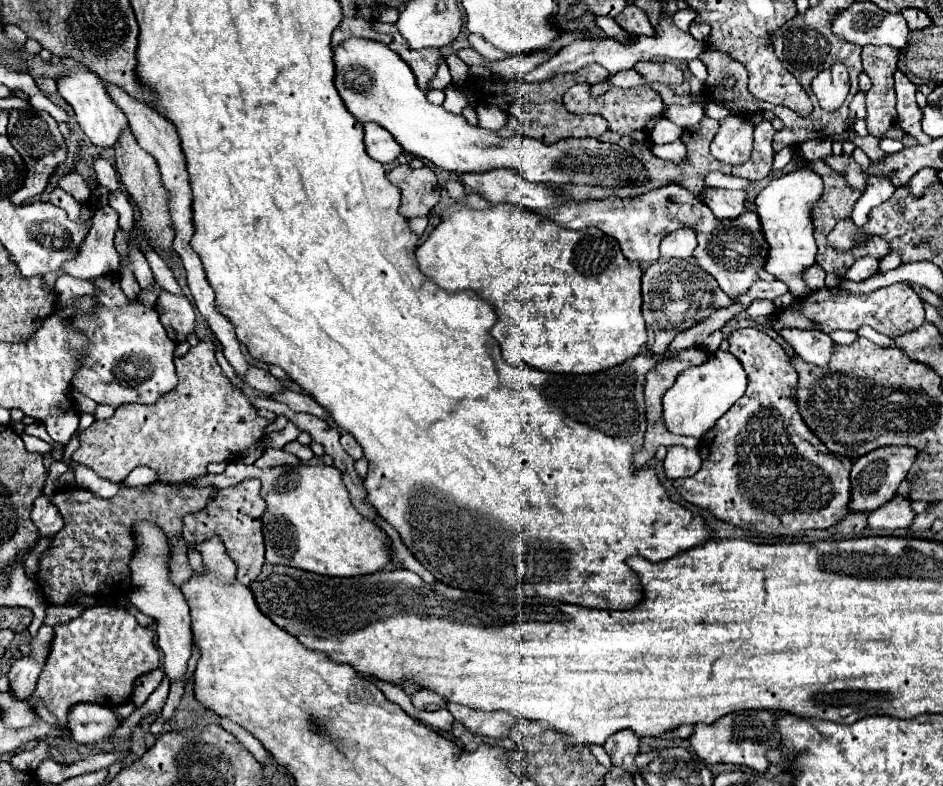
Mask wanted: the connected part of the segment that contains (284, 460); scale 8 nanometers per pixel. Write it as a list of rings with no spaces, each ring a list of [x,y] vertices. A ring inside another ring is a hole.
[[[269,448],[269,450],[265,450],[265,452],[261,454],[261,458],[255,460],[253,464],[255,464],[257,468],[275,468],[275,466],[285,466],[285,464],[297,466],[299,462],[301,462],[301,460],[299,460],[297,456],[287,454],[285,450],[273,450],[273,448]]]

